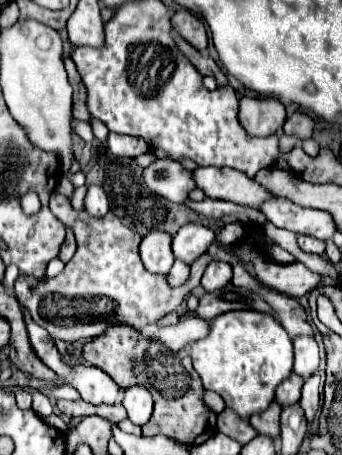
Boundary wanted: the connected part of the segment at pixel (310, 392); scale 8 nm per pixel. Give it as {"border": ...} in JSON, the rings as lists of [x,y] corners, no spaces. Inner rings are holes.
{"border":[[[313,373],[309,379],[305,379],[305,385],[301,389],[301,407],[305,411],[307,421],[313,421],[317,409],[319,409],[319,373]]]}

